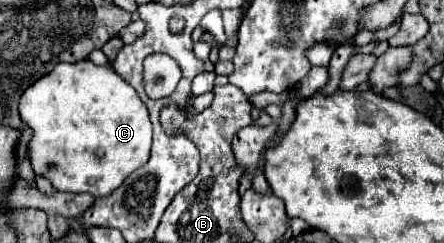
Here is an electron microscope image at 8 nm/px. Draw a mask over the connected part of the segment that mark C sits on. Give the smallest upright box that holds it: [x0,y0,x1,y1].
[20,59,152,195]

